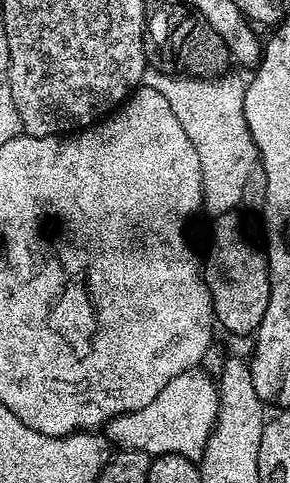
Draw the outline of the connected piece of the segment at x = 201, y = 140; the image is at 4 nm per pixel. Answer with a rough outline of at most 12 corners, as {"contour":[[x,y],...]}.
{"contour":[[148,71],[203,167],[203,208],[240,207],[259,158],[248,77]]}

